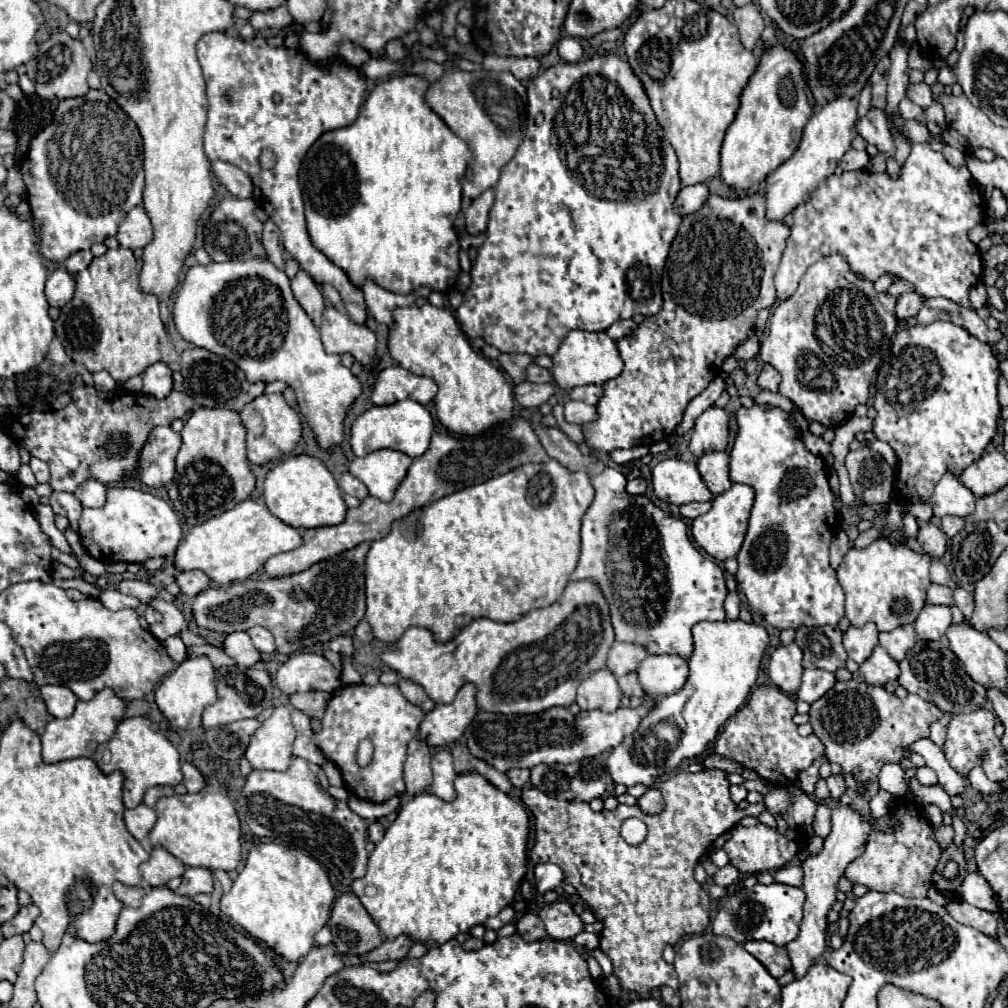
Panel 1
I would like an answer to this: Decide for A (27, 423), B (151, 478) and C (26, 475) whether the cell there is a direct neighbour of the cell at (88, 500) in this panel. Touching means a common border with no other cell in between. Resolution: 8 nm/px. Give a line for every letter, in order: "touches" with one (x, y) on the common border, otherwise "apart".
A: touches (93, 478)
B: apart
C: apart

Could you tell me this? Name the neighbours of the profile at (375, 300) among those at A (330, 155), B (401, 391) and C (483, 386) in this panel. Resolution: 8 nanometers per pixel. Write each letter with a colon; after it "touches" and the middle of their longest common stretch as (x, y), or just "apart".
A: touches (384, 287)
B: apart
C: touches (397, 307)

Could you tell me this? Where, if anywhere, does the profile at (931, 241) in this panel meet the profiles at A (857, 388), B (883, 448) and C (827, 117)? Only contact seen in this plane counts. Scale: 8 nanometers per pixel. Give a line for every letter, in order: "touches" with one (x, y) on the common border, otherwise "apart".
A: touches (817, 261)
B: apart
C: touches (812, 190)

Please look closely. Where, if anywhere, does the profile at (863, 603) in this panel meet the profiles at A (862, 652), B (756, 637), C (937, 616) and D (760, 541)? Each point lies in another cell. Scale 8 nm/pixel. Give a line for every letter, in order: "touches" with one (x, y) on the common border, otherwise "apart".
A: touches (865, 623)
B: apart
C: touches (918, 612)
D: touches (843, 591)

